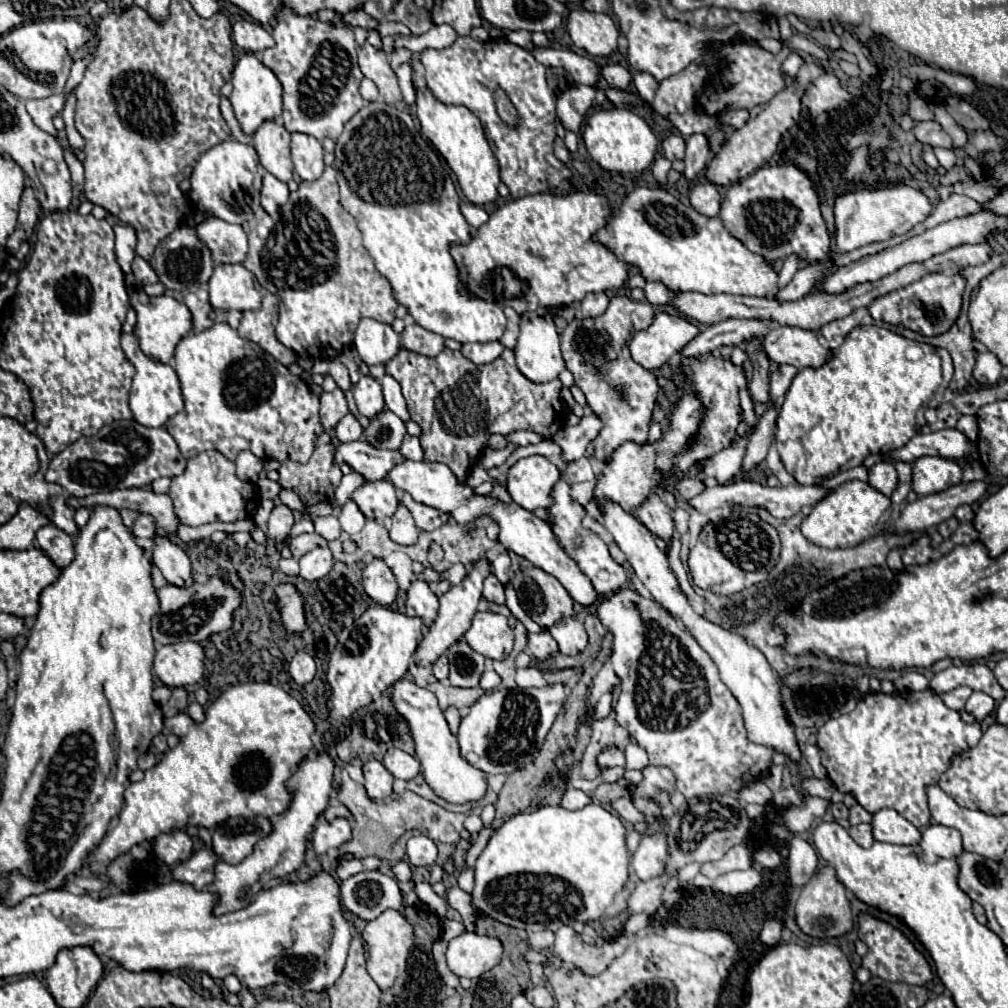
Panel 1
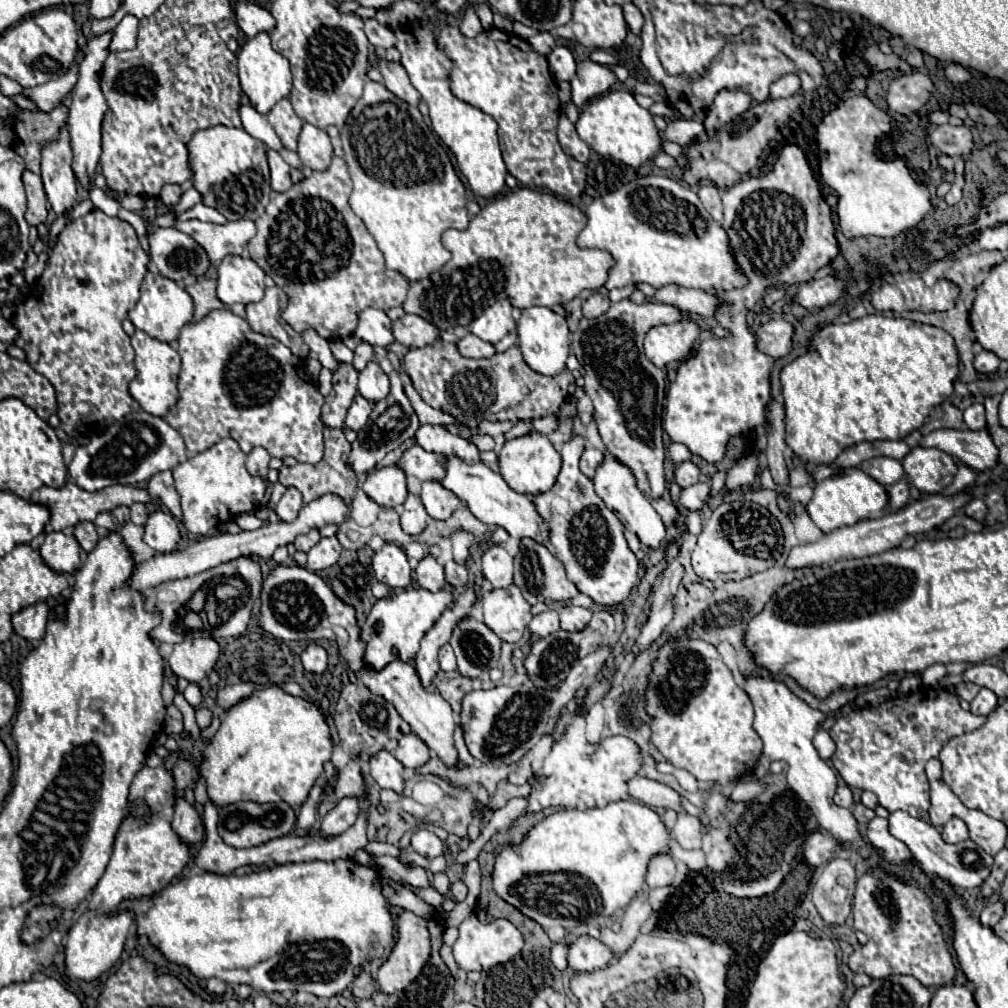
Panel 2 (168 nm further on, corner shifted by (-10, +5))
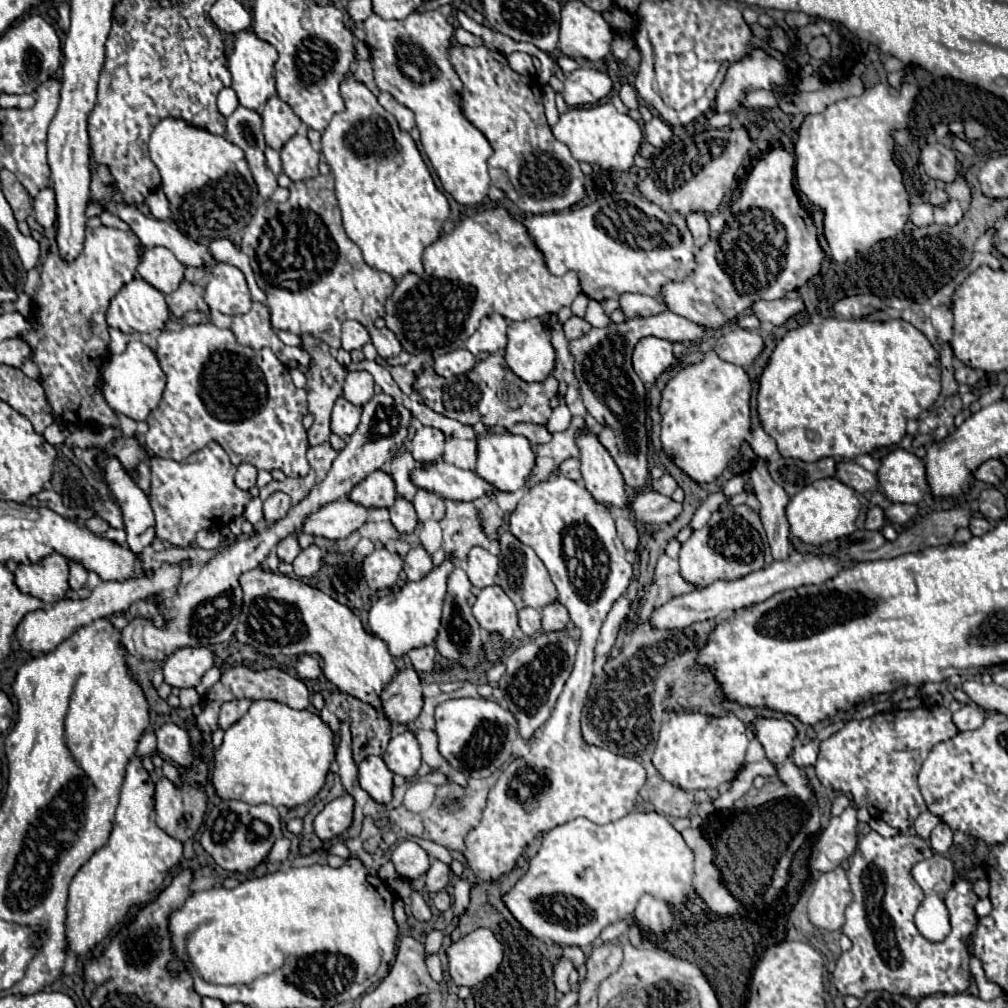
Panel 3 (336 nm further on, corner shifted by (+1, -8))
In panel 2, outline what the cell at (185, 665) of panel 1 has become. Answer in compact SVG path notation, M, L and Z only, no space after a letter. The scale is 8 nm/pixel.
M200 637L174 645L168 663L176 677L184 677L192 683L198 683L200 679L212 673L218 655L220 655L218 643L212 637Z

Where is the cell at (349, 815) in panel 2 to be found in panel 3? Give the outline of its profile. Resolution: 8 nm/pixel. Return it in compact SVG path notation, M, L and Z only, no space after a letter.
M343 794L331 800L317 816L315 816L315 832L321 840L331 840L343 830L347 830L353 822L353 796Z

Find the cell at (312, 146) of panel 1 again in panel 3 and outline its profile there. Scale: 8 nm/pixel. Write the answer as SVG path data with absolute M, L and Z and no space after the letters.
M305 132L295 134L281 150L279 150L281 162L283 162L283 172L293 180L307 180L315 178L319 174L317 164L319 164L319 152L313 150L309 138Z

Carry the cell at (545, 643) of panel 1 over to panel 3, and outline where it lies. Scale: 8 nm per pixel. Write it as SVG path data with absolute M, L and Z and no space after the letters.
M529 606L519 610L519 626L527 636L535 636L541 632L541 612Z

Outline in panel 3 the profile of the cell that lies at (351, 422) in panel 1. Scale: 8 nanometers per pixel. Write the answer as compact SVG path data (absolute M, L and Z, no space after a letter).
M343 396L337 398L333 412L331 412L331 432L341 438L351 436L355 432L355 428L359 426L359 416L361 416L359 406L353 406Z

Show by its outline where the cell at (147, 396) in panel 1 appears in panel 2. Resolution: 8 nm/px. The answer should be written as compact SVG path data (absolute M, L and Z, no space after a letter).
M136 331L132 335L132 347L136 353L134 367L138 369L138 377L130 383L130 393L146 413L164 417L164 413L168 413L168 409L172 409L172 405L176 405L178 401L176 383L180 375L180 355L168 343L156 341L144 331Z

